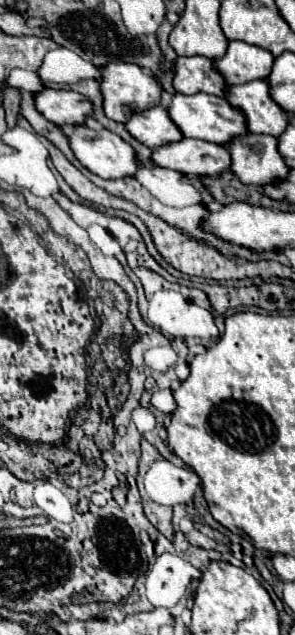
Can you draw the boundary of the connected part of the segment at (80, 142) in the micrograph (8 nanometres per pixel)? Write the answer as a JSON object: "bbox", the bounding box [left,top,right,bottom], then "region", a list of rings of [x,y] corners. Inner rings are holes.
{"bbox":[67,117,137,179],"region":[[[87,117],[81,125],[73,125],[71,133],[67,135],[69,145],[79,159],[83,167],[87,167],[91,173],[103,177],[103,179],[119,179],[119,177],[131,177],[137,171],[137,159],[135,151],[129,143],[125,143],[119,135],[111,133],[109,129],[101,127],[97,121]]]}

